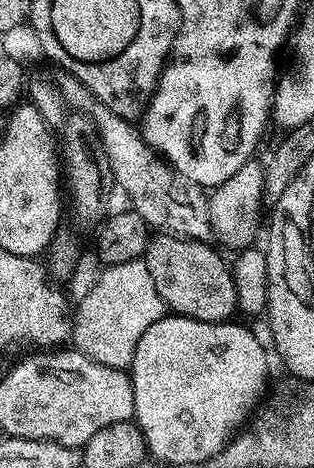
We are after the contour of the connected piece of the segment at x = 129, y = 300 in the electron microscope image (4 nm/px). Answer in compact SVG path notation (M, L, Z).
M136 258L123 264L104 267L100 271L97 283L85 294L85 299L77 306L77 315L71 318L71 342L81 354L86 354L91 360L99 364L107 364L116 370L125 370L132 367L135 348L139 340L143 340L143 332L151 328L151 324L166 317L167 307L165 301L155 292L155 280L151 280L151 272L147 272L147 264Z

